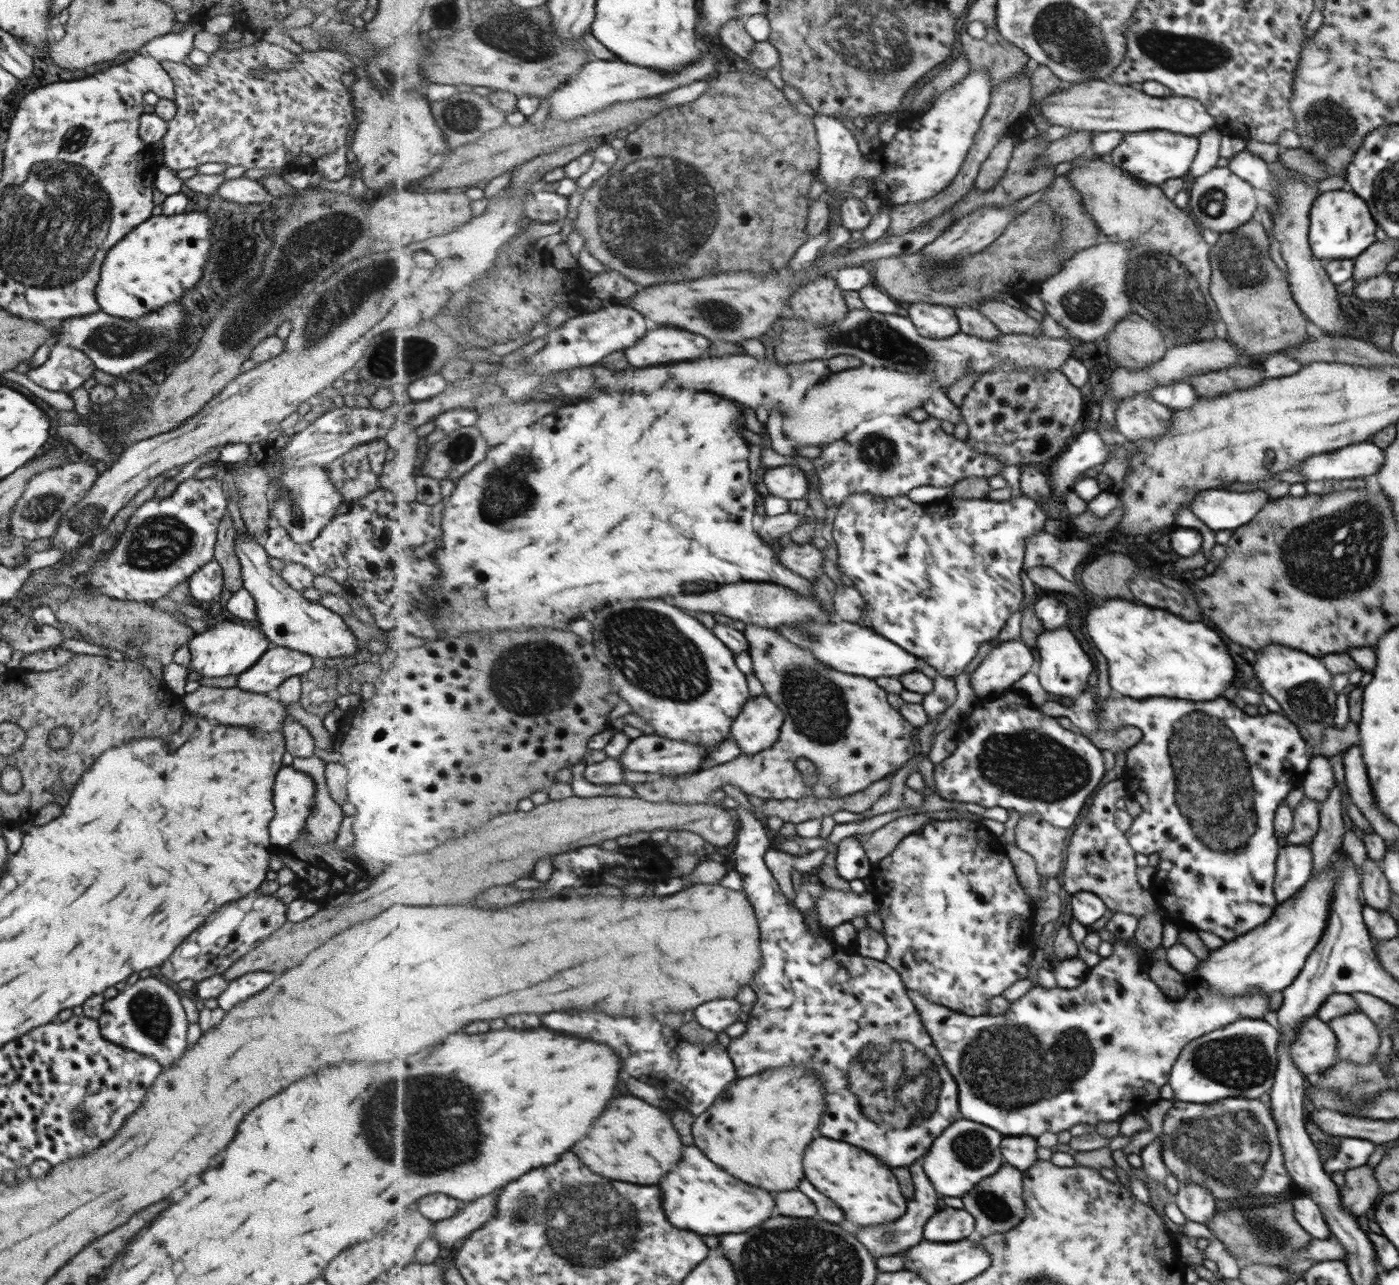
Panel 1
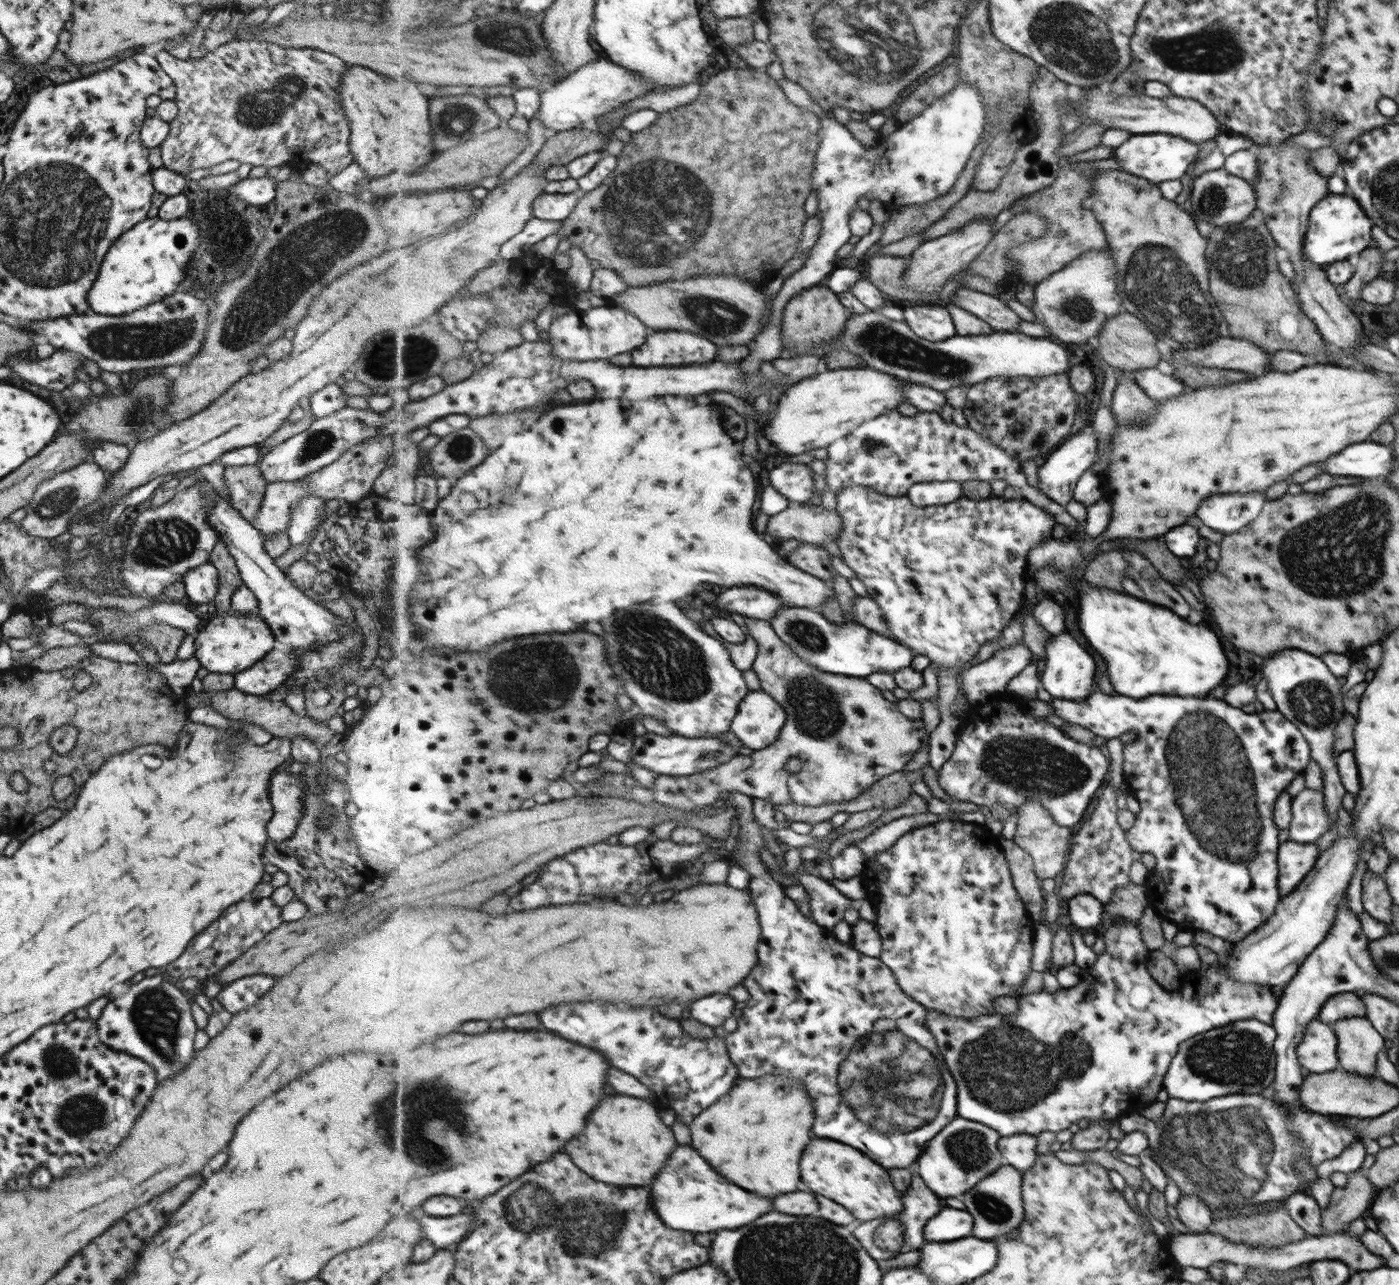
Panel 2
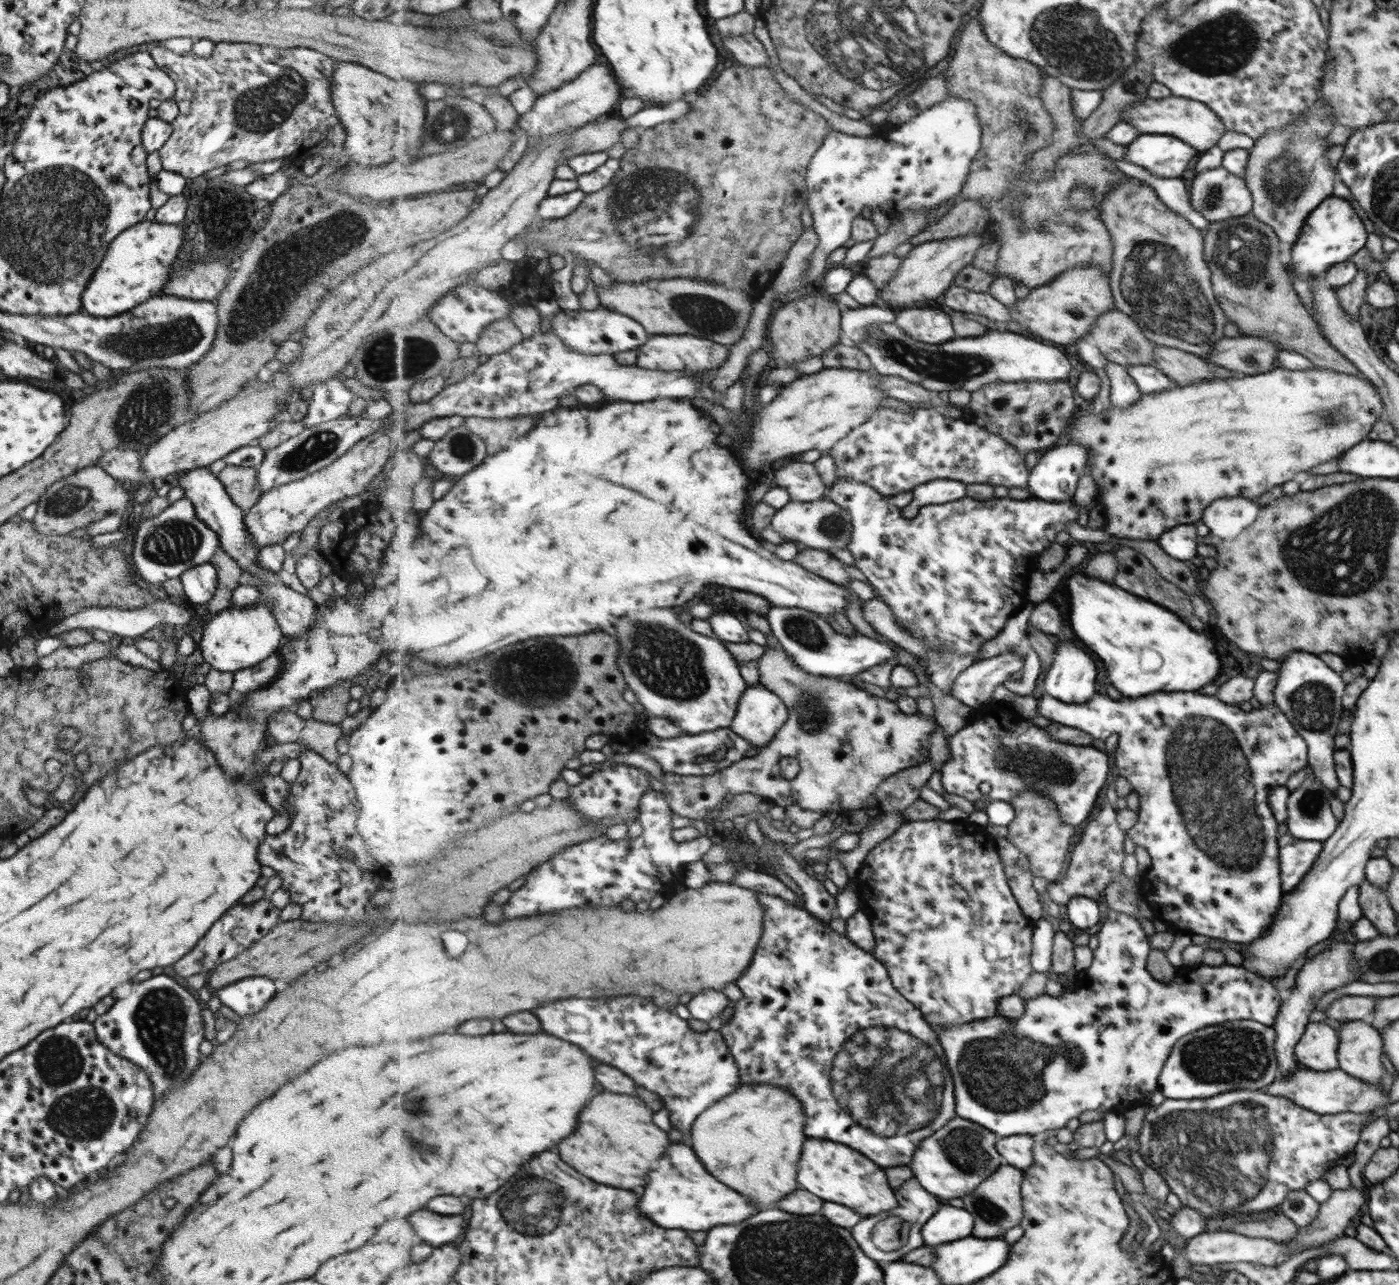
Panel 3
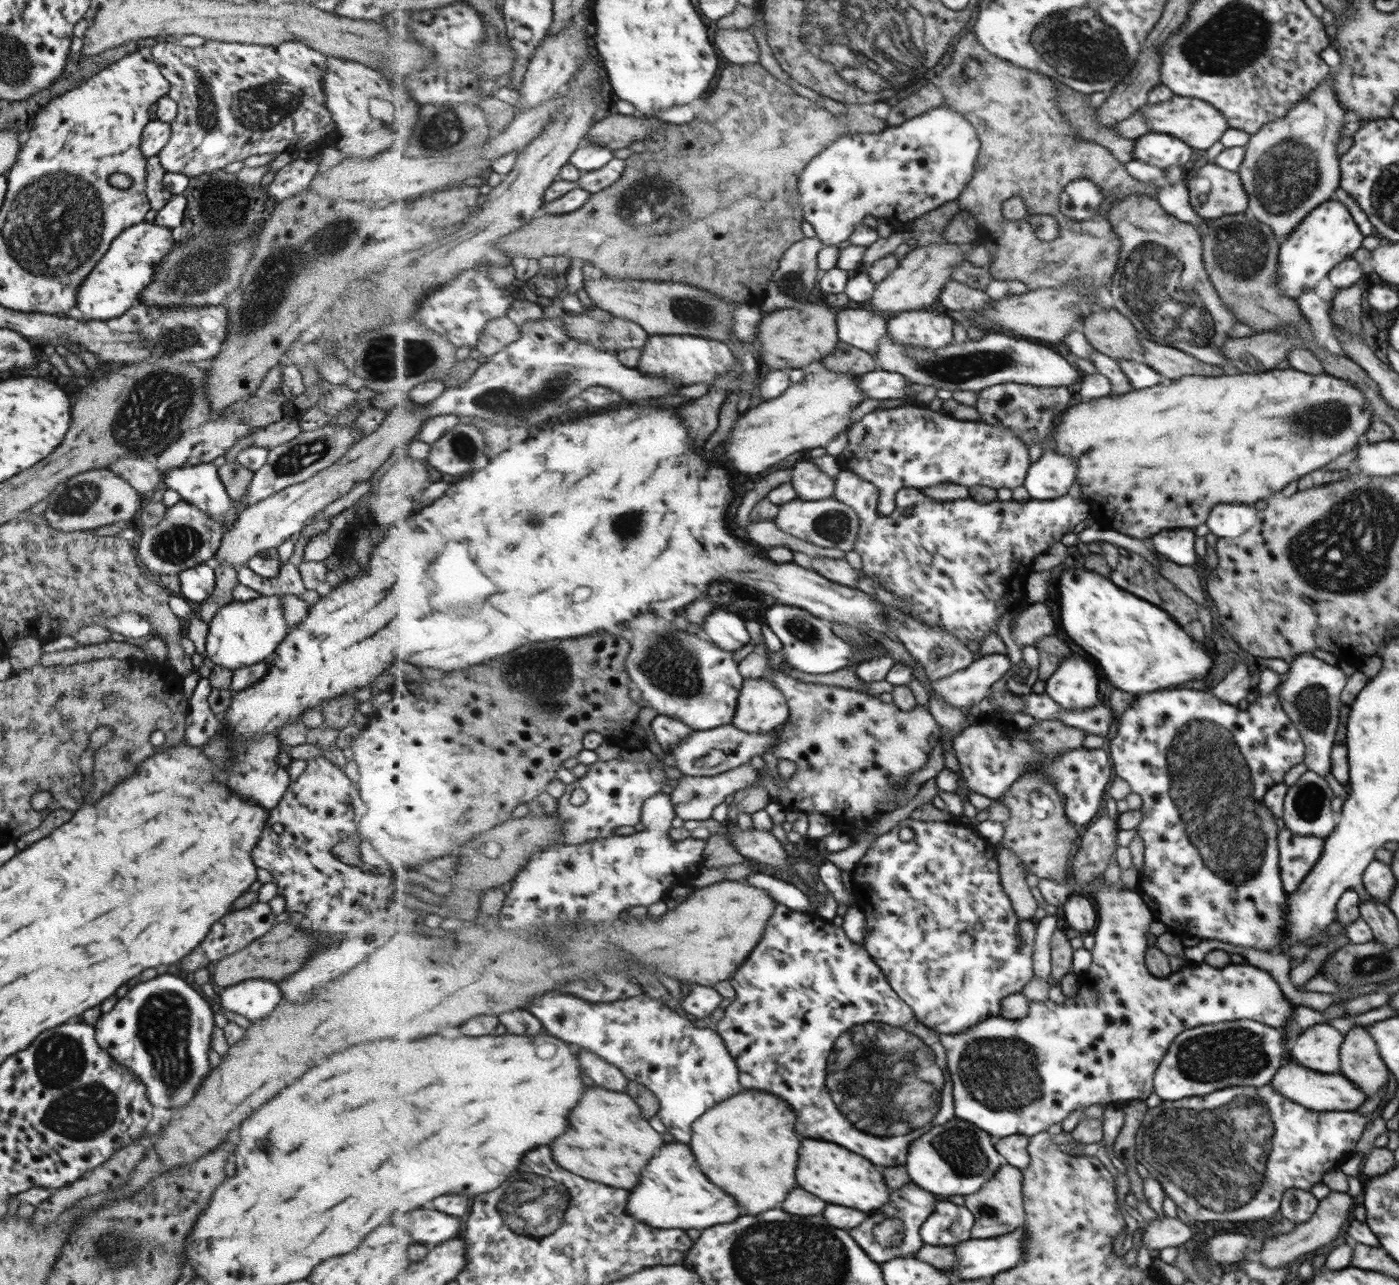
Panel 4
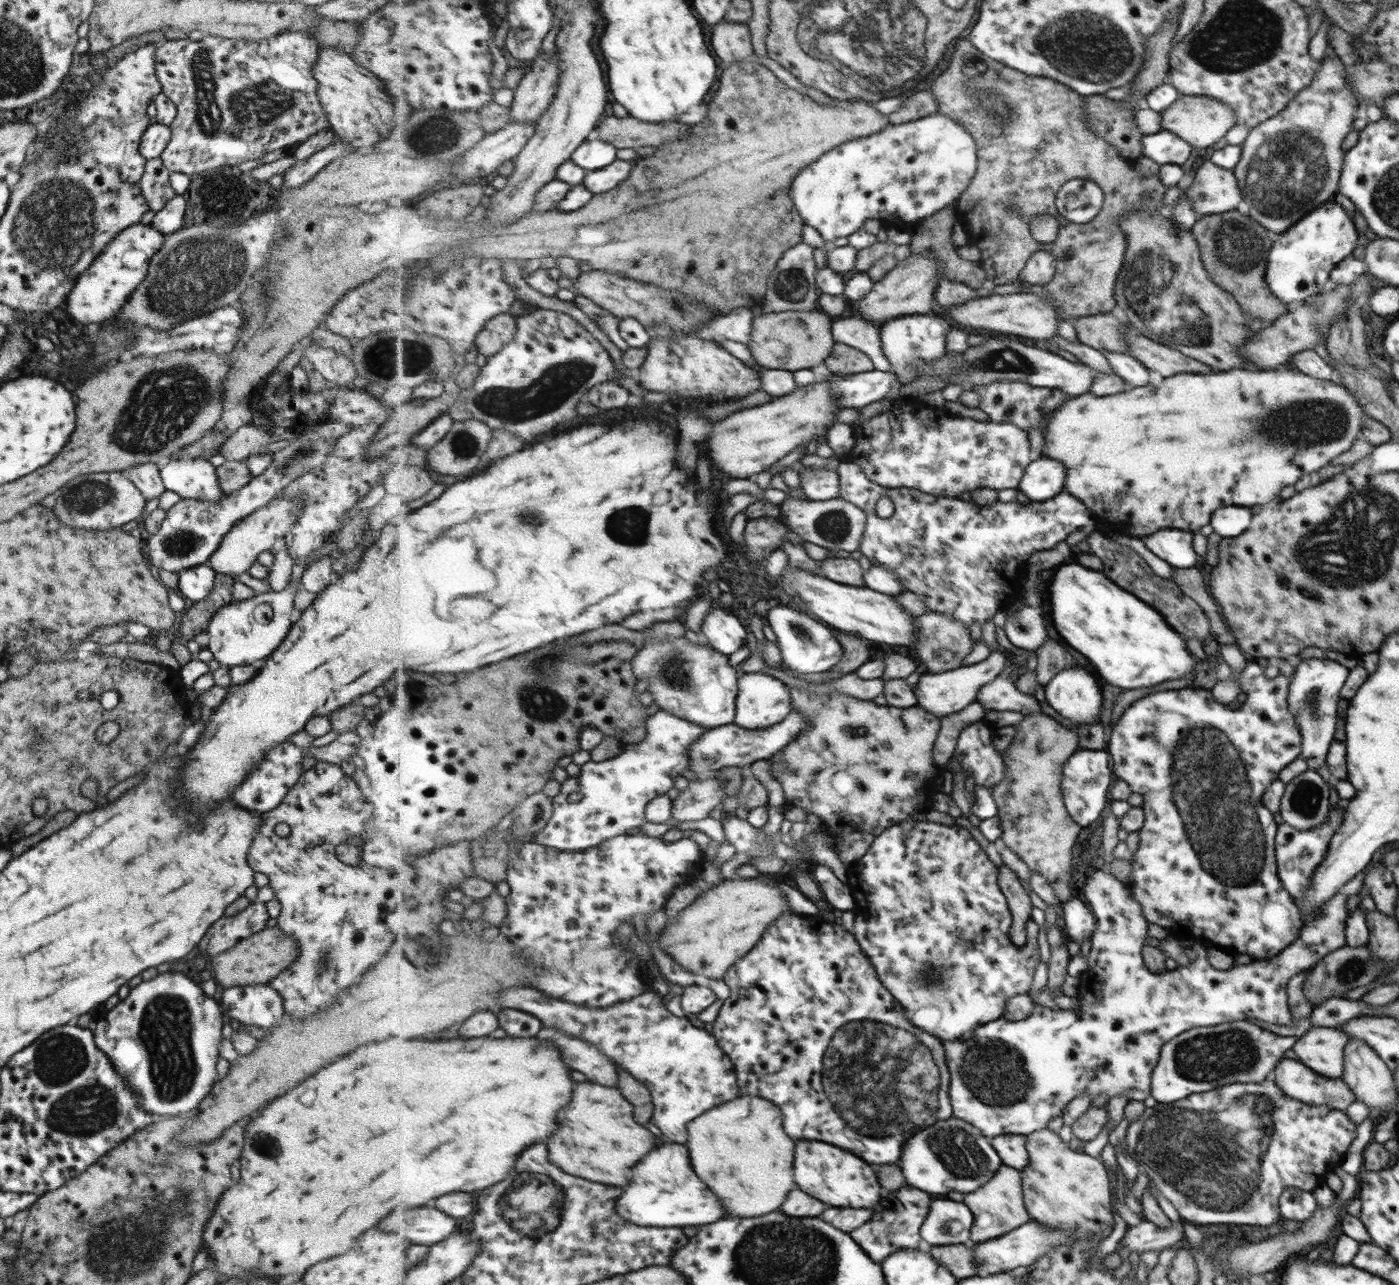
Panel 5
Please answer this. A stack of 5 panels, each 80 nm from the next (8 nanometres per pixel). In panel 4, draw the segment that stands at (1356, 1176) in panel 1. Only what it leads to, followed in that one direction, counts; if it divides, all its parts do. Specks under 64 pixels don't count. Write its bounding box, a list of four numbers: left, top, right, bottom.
[1251,1190,1353,1268]

